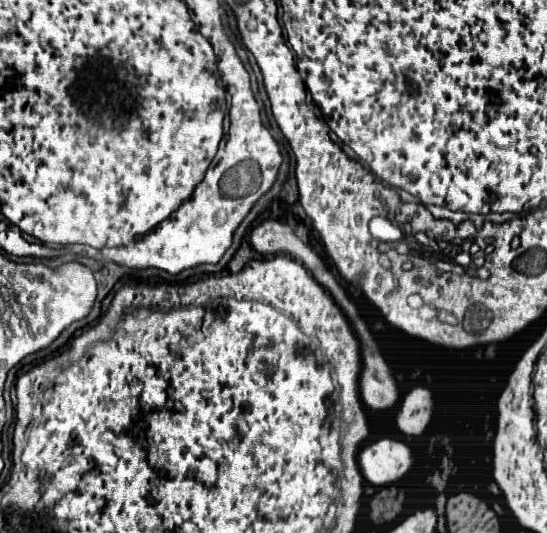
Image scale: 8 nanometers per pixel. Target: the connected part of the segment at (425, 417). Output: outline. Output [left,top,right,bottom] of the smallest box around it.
[396,386,434,436]

